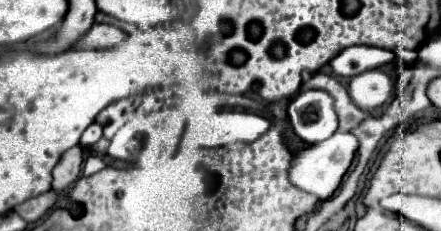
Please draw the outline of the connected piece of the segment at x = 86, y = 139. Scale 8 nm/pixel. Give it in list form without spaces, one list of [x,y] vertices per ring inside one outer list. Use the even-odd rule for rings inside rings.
[[[92,123],[84,133],[82,133],[82,139],[80,139],[80,145],[86,147],[86,145],[92,145],[96,143],[98,139],[102,137],[102,127],[98,123]]]

